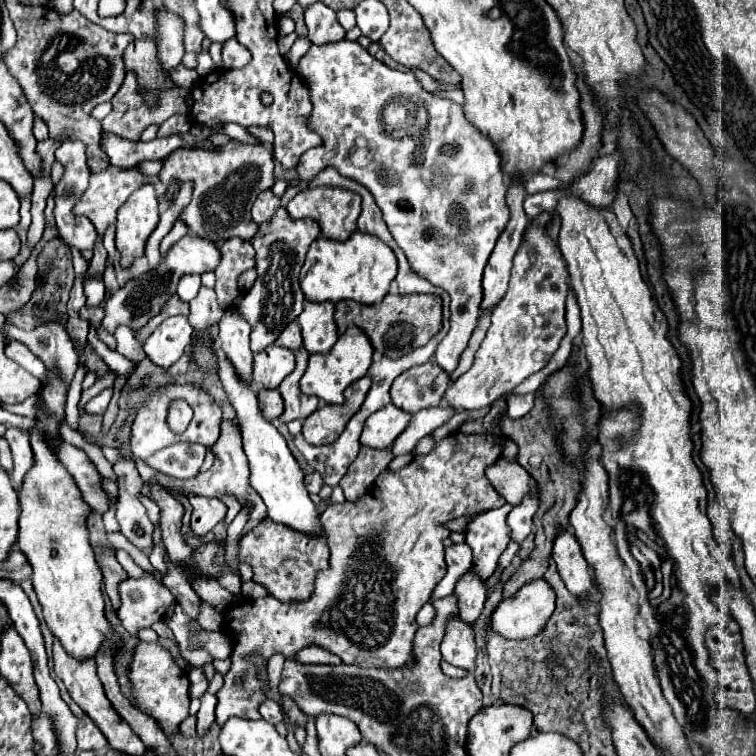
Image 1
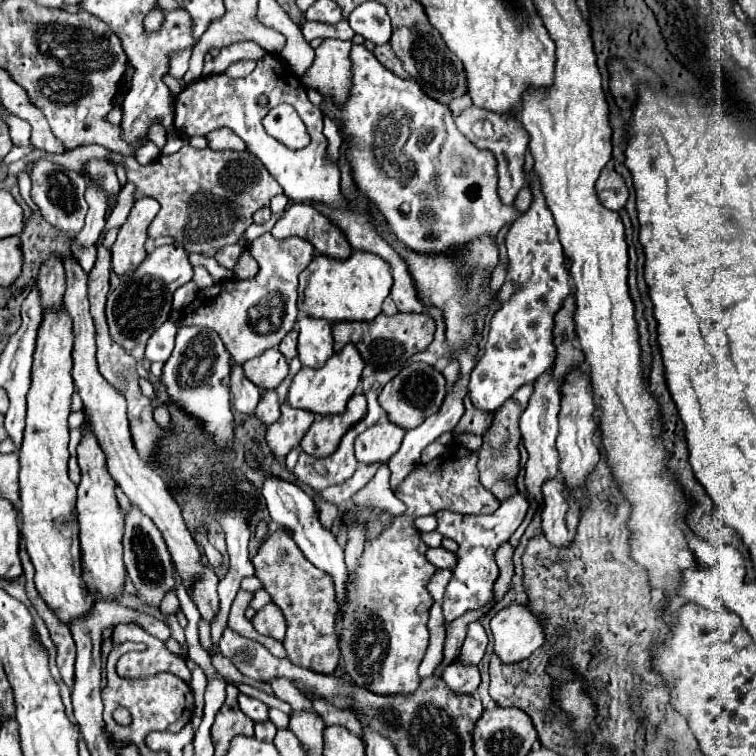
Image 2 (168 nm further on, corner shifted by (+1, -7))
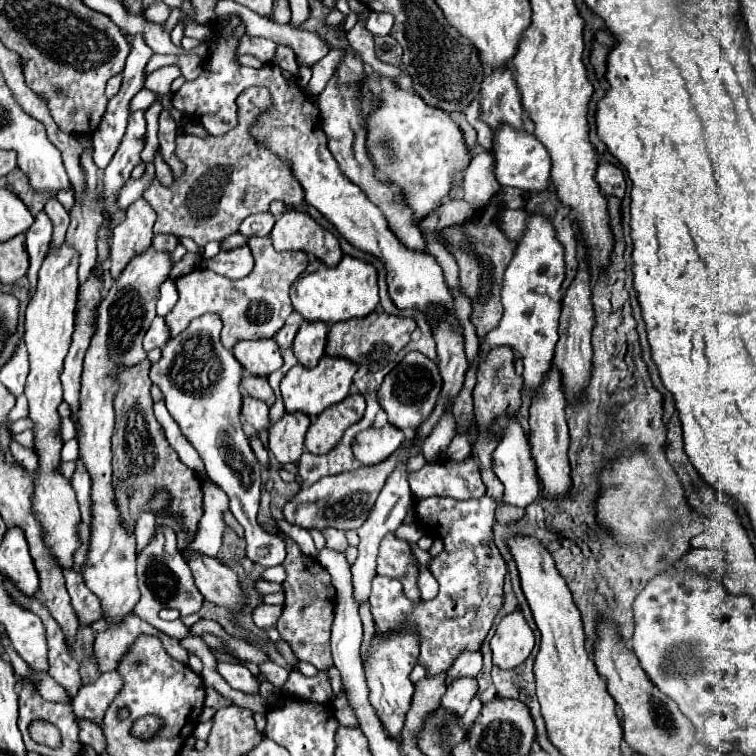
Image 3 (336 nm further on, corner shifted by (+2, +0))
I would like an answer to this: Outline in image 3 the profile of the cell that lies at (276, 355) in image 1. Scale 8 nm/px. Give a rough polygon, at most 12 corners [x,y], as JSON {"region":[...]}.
{"region":[[273,338],[241,340],[235,358],[253,376],[283,366]]}

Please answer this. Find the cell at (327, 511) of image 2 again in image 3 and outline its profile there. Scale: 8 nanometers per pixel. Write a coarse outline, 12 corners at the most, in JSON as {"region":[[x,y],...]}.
{"region":[[341,530],[323,532],[331,550],[345,552],[349,542]]}

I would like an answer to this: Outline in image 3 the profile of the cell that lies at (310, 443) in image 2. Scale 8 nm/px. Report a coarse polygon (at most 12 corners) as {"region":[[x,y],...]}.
{"region":[[361,394],[317,416],[305,448],[327,454],[365,412]]}

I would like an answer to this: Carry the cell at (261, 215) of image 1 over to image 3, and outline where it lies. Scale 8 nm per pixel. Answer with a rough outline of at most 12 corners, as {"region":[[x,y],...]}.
{"region":[[271,212],[249,216],[239,232],[245,238],[269,236]]}

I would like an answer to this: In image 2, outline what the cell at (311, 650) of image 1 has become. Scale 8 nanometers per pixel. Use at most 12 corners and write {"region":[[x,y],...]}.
{"region":[[284,529],[252,559],[288,659],[334,673],[336,591]]}

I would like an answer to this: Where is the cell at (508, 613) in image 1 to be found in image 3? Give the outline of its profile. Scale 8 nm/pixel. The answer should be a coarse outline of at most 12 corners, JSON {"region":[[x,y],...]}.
{"region":[[519,610],[501,620],[491,638],[501,670],[527,660],[535,636]]}

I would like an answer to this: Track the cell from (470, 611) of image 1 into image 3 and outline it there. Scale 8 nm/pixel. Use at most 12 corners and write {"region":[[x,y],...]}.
{"region":[[465,652],[449,668],[445,684],[457,678],[477,678],[481,652]]}

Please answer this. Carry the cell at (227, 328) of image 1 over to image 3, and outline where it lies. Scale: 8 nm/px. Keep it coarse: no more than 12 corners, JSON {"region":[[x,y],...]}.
{"region":[[243,398],[243,418],[257,432],[269,430],[269,406]]}

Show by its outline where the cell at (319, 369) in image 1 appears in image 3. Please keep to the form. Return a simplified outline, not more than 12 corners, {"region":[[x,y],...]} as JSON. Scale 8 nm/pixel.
{"region":[[323,356],[281,380],[289,414],[319,416],[345,400],[357,366]]}

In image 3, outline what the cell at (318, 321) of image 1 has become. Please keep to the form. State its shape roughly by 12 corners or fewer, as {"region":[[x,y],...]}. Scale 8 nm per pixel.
{"region":[[301,324],[293,352],[305,368],[325,356],[327,324]]}

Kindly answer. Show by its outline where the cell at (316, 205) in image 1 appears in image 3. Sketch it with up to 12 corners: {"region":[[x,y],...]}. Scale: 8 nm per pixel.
{"region":[[301,210],[281,214],[277,252],[303,250],[327,266],[343,258],[337,238]]}

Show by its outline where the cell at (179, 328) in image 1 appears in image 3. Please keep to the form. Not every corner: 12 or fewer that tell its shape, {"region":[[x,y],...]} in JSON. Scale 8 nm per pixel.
{"region":[[157,316],[143,338],[143,348],[163,348],[169,340],[165,320]]}

